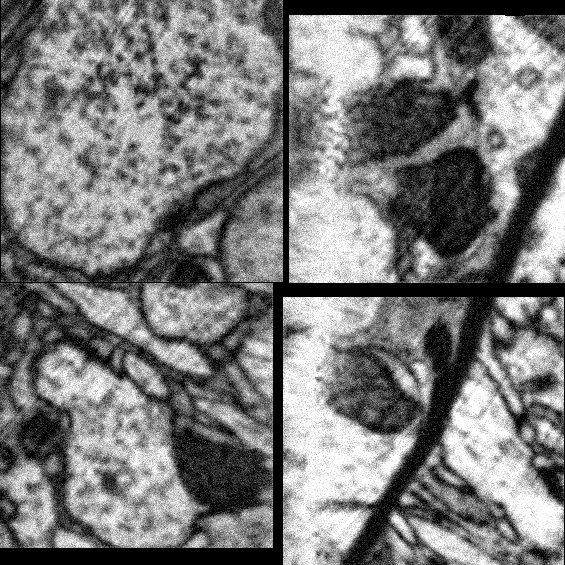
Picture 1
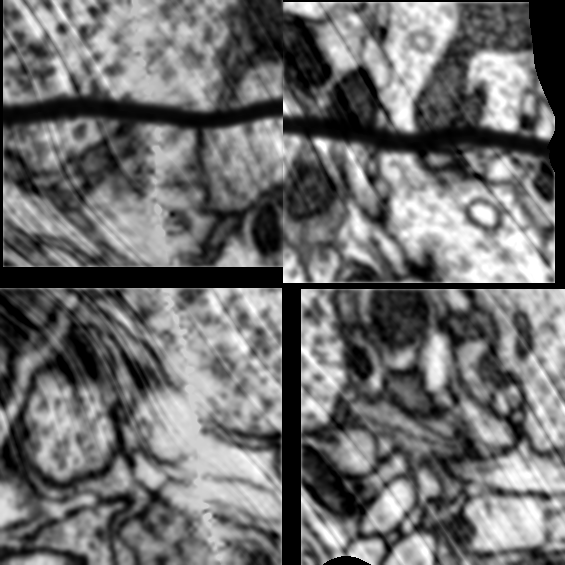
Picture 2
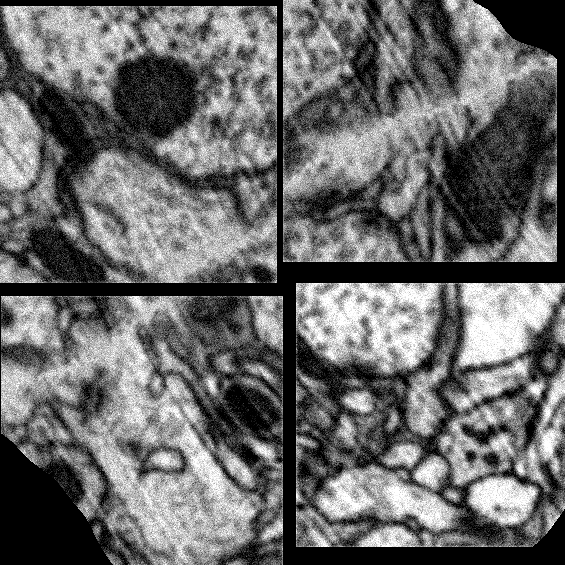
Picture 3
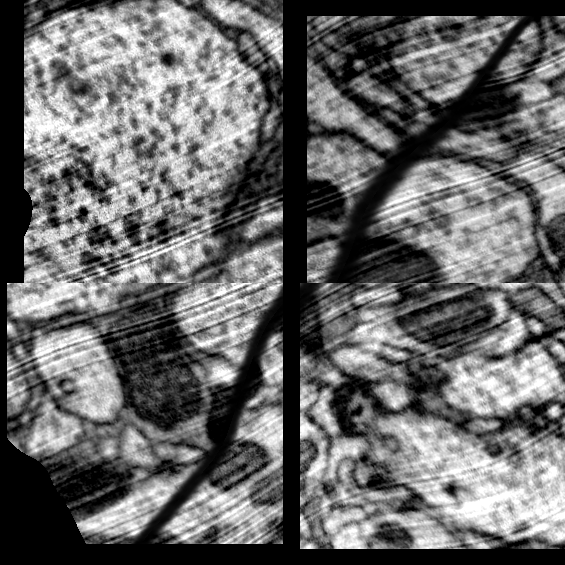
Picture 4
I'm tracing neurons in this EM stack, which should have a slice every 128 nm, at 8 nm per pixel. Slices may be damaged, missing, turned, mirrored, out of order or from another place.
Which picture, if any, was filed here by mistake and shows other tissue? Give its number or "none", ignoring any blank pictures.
none

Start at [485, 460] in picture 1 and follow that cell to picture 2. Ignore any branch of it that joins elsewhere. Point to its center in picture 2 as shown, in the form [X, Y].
[469, 353]

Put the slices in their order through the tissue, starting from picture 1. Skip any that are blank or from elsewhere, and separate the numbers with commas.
1, 4, 2, 3

